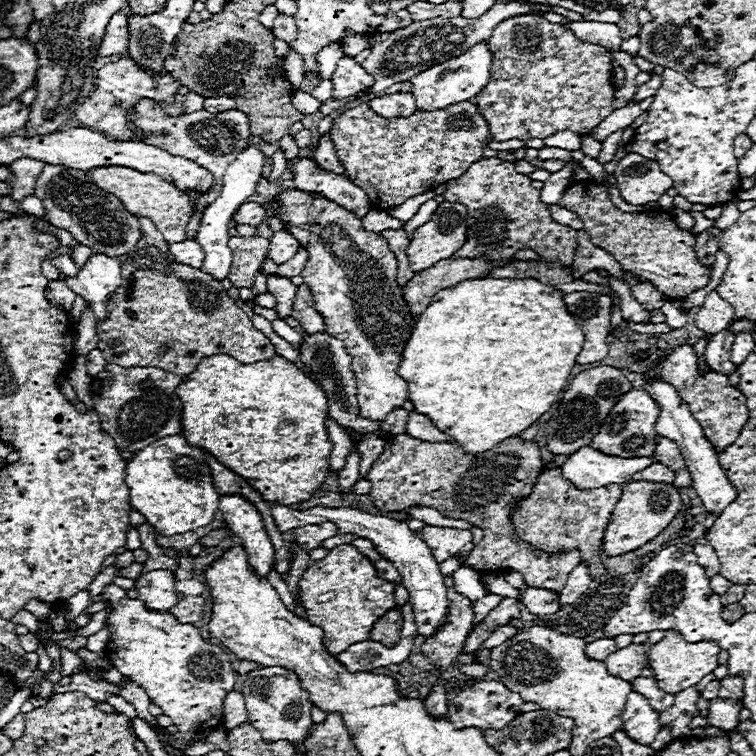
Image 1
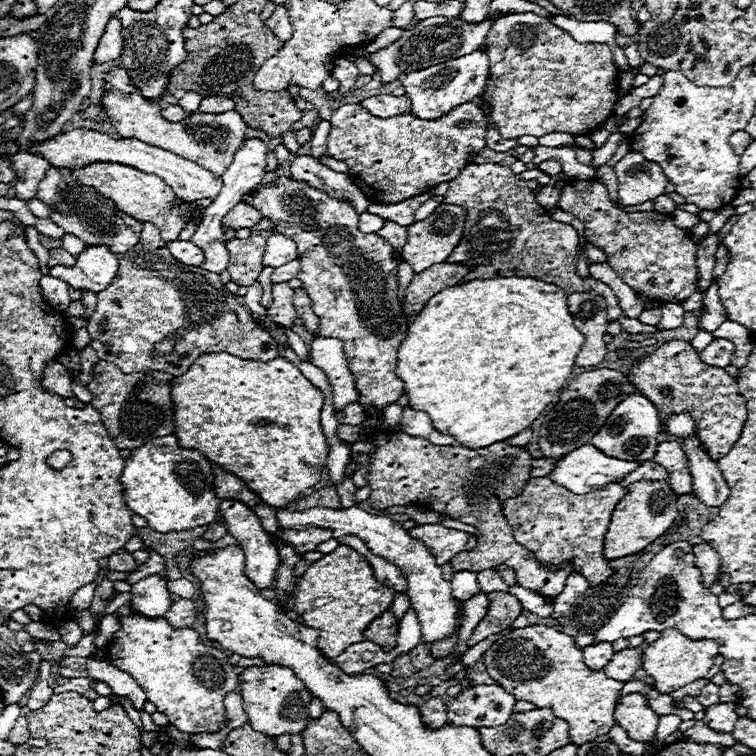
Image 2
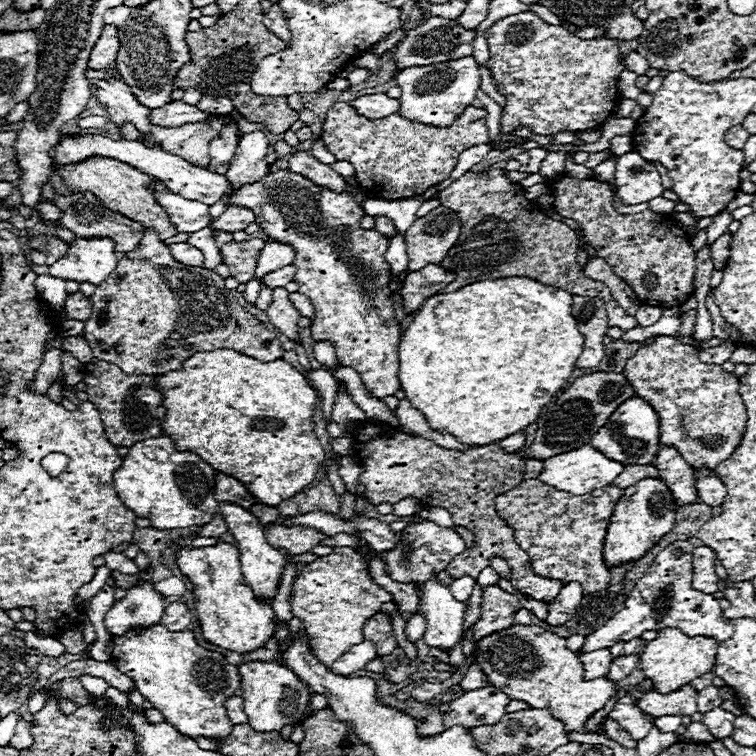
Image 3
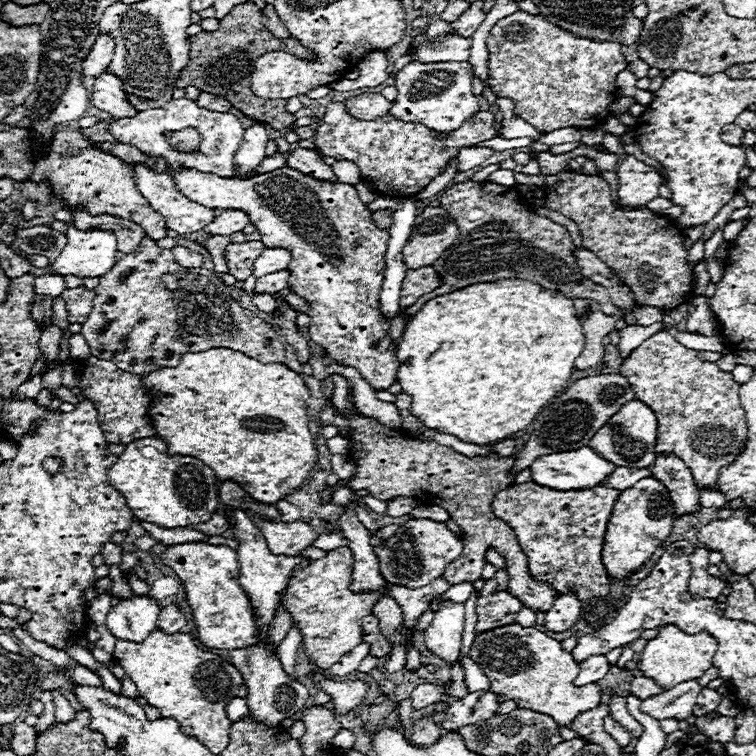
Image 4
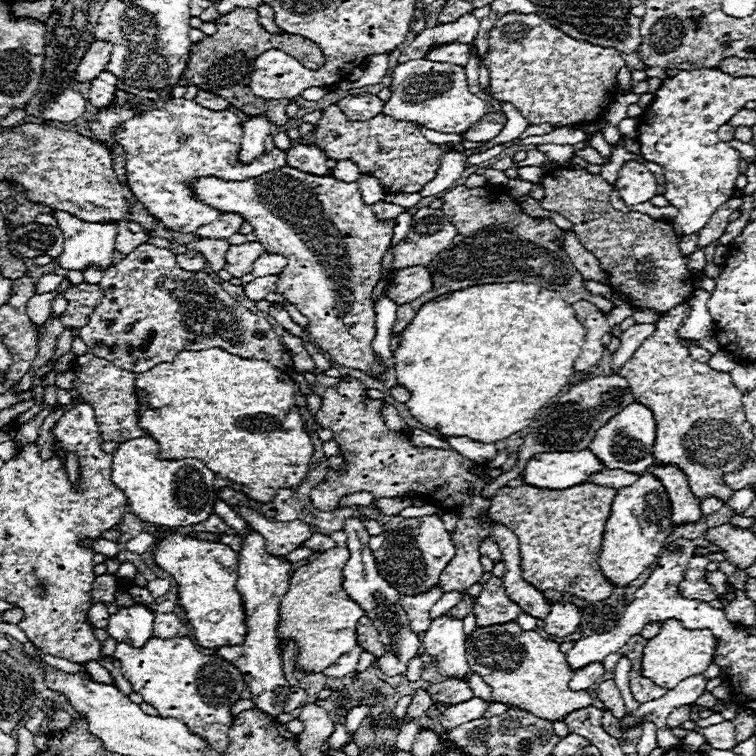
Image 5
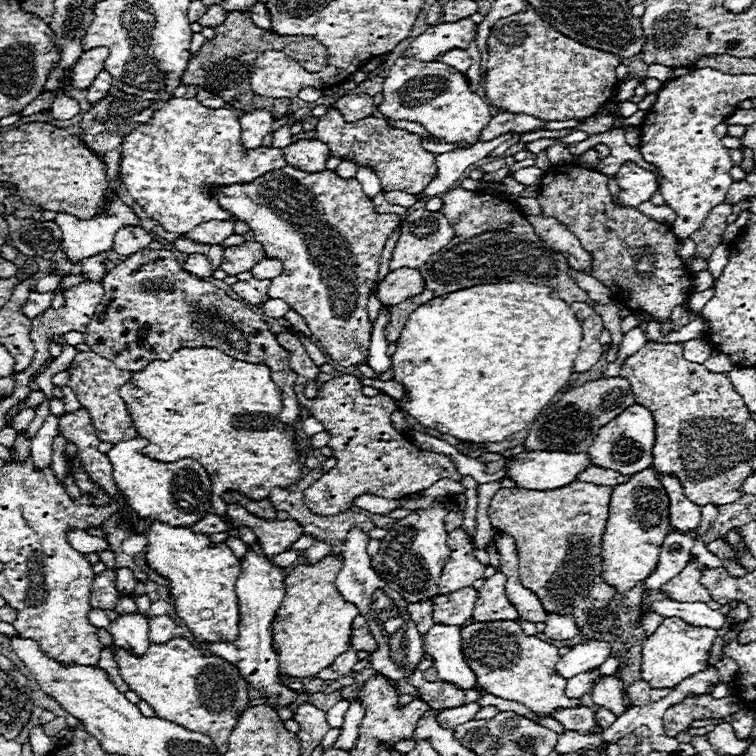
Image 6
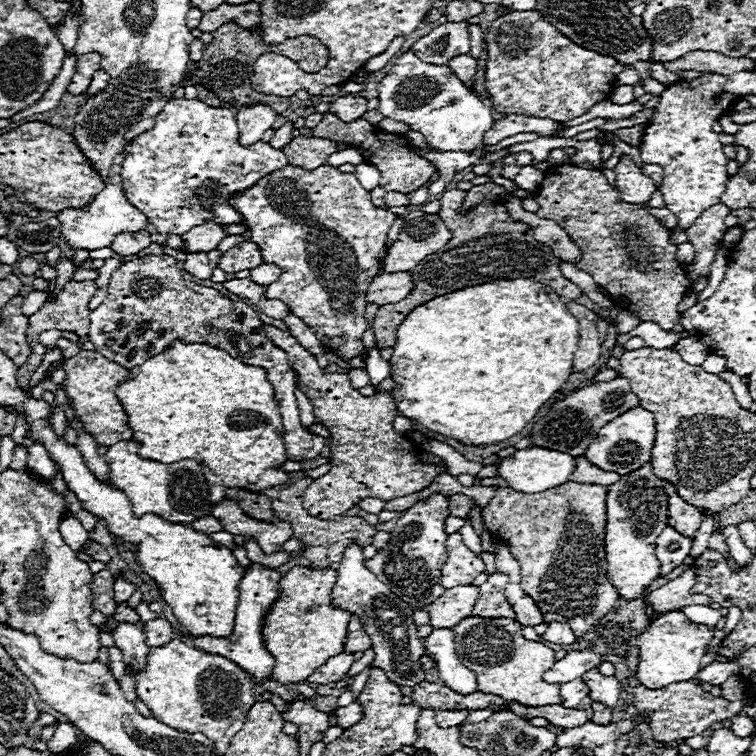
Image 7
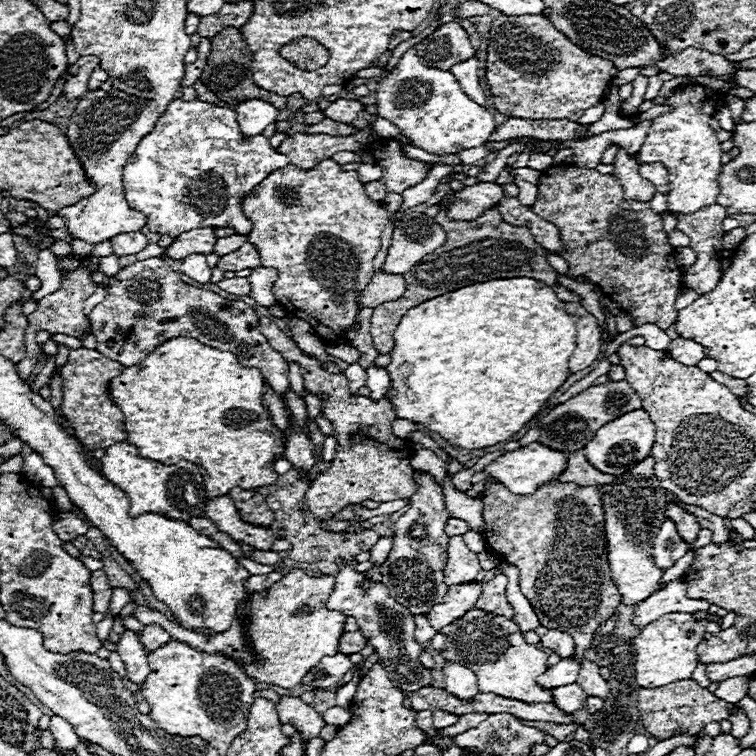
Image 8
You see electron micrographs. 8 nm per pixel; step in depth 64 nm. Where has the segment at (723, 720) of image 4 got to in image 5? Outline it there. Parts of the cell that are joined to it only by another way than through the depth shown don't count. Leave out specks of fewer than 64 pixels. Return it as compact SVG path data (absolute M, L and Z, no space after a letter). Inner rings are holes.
M724 720L720 724L708 726L708 728L700 728L696 726L696 730L706 738L706 742L716 748L716 750L730 750L734 748L738 742L734 740L734 724L730 720Z

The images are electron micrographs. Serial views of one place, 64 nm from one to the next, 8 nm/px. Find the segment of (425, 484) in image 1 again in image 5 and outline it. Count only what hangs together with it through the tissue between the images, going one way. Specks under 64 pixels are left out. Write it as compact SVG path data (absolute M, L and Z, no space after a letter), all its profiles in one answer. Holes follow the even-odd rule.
M346 376L338 386L328 388L326 396L322 398L320 410L316 412L316 422L322 428L334 430L334 440L340 444L340 450L342 450L340 454L346 460L346 474L338 476L338 480L334 482L322 482L320 486L312 488L310 496L316 508L338 508L338 500L344 494L352 494L352 492L370 492L374 498L426 496L428 502L436 506L442 504L446 510L452 510L458 514L458 526L452 532L458 552L452 558L452 564L448 564L448 568L444 568L440 576L438 584L442 586L442 590L450 592L450 590L470 588L472 582L476 582L476 576L472 574L472 570L478 560L478 544L484 538L492 538L500 546L502 560L506 566L504 588L508 596L512 596L512 600L516 600L516 604L520 604L520 608L530 616L544 618L550 612L552 604L548 602L542 590L534 588L522 578L522 558L520 558L520 548L514 532L500 522L482 522L482 516L488 514L490 498L482 498L482 490L488 484L488 480L478 476L478 472L490 476L490 482L492 482L502 474L502 468L490 470L472 460L466 460L454 450L414 446L404 434L396 434L386 426L380 414L382 404L384 404L382 400L364 398L364 386L350 376Z

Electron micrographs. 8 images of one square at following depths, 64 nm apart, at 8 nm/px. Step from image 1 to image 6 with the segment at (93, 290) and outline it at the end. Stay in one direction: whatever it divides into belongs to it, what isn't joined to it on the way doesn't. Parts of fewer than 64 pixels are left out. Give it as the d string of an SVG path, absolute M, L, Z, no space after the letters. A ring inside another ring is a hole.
M114 198L112 202L112 210L110 214L100 214L92 220L80 220L78 216L72 216L72 214L64 214L64 216L56 216L54 218L56 224L60 226L62 230L62 246L64 246L64 252L66 252L66 258L76 264L76 262L82 262L90 256L96 256L100 252L108 252L112 250L112 240L114 240L114 234L124 226L124 224L140 224L140 218L132 212L132 208L128 208L120 198Z

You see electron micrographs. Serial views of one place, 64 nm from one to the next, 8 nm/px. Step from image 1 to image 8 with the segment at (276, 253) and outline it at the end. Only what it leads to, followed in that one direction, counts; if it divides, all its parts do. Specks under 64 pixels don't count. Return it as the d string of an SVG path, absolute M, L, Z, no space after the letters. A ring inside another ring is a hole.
M254 268L252 274L248 276L248 280L252 280L252 292L250 298L254 298L260 306L270 306L276 302L276 298L272 296L272 284L278 278L278 270L276 268Z

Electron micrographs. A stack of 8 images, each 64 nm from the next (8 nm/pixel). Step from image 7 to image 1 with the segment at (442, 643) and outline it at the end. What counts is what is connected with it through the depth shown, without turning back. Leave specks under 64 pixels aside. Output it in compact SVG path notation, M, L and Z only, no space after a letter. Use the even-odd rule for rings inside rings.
M270 504L272 510L272 518L276 522L276 526L280 528L280 532L286 530L294 530L294 528L302 528L306 524L322 524L326 520L332 520L338 528L340 534L356 534L360 538L368 538L374 542L376 550L388 558L390 562L394 562L394 566L398 568L402 582L406 586L406 590L410 592L410 604L414 610L414 622L416 622L416 630L420 636L430 636L440 624L444 624L446 620L446 610L448 610L448 602L446 602L446 586L444 586L444 576L440 574L438 562L434 560L430 548L422 542L422 538L412 532L408 528L406 522L396 522L390 520L386 516L372 516L368 512L362 510L354 510L354 508L310 508L304 512L292 510L284 504Z

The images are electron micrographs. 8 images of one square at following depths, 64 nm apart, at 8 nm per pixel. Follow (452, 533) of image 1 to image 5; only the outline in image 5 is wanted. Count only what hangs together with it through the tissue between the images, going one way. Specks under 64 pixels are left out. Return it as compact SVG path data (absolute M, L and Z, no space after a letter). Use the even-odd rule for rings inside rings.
M424 516L424 518L406 518L400 522L384 540L384 544L374 552L376 566L380 576L388 580L402 594L420 594L428 592L438 584L442 570L454 558L456 548L450 532L446 532L440 516Z

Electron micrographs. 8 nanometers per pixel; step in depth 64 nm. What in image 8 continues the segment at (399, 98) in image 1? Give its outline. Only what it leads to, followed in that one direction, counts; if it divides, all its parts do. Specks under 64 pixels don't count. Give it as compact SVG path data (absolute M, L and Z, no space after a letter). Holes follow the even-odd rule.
M336 100L332 102L326 110L324 116L332 116L332 120L344 120L346 124L350 124L352 120L356 120L356 116L364 110L364 104L360 100Z

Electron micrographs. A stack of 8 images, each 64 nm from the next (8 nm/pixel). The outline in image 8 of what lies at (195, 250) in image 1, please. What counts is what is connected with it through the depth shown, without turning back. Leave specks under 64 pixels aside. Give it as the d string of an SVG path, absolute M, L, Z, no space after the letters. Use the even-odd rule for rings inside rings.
M204 254L186 256L186 258L182 260L180 272L184 272L186 276L190 276L190 278L194 278L196 282L202 282L202 284L210 282L210 266L208 266Z

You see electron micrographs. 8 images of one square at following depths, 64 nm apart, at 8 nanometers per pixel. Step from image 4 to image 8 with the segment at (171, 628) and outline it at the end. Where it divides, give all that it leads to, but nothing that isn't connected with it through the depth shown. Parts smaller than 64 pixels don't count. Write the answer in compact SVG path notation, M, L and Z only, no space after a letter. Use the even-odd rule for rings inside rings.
M148 624L140 632L140 642L144 644L144 648L148 648L148 652L152 648L160 648L160 644L168 644L168 640L172 640L172 638L160 624Z

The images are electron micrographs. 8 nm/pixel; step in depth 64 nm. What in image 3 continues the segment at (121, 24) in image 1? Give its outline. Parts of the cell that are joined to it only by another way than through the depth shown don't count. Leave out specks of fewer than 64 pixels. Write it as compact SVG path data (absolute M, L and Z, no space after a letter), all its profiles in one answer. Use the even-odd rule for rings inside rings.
M106 24L100 40L96 42L96 46L92 50L92 58L88 60L88 68L102 70L102 68L114 64L118 48L120 48L120 38L118 38L116 26L114 24Z

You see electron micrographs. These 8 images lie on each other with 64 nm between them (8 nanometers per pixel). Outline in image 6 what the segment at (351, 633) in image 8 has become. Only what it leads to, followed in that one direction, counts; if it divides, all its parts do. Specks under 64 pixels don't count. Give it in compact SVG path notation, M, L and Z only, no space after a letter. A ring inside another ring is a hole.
M358 616L354 620L354 624L352 624L352 646L358 648L358 650L366 650L370 654L374 654L376 648L378 648L378 644L376 644L364 616Z

